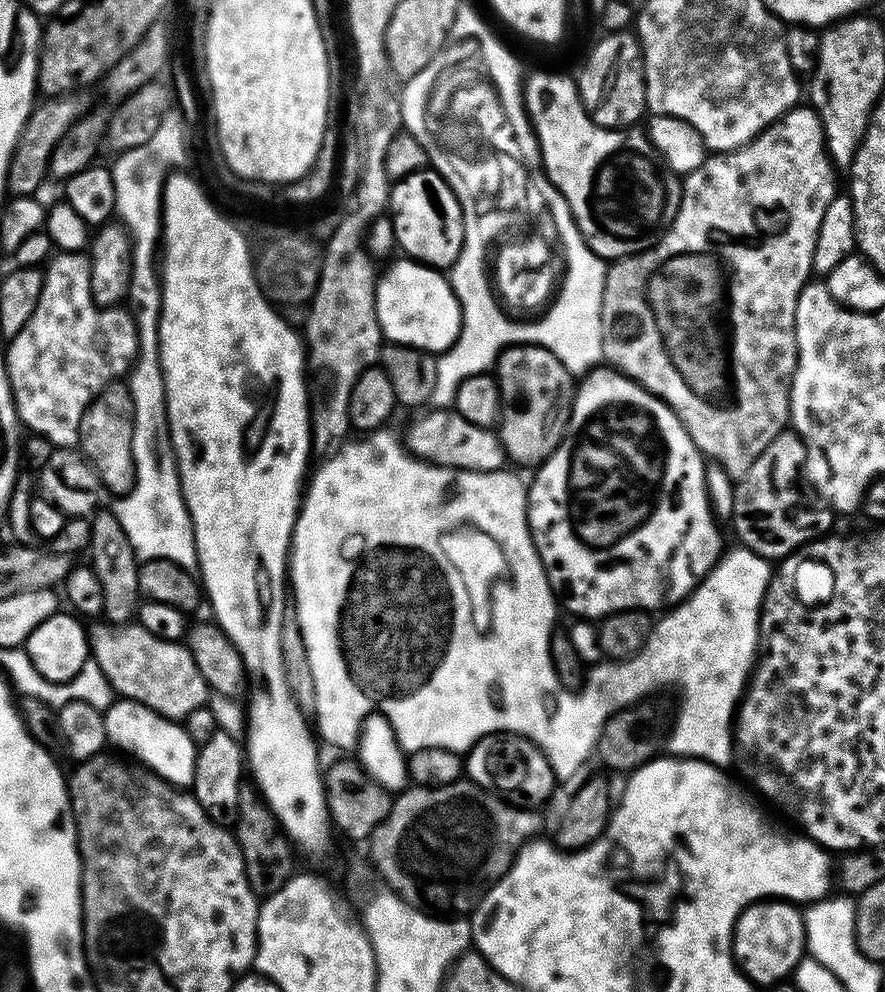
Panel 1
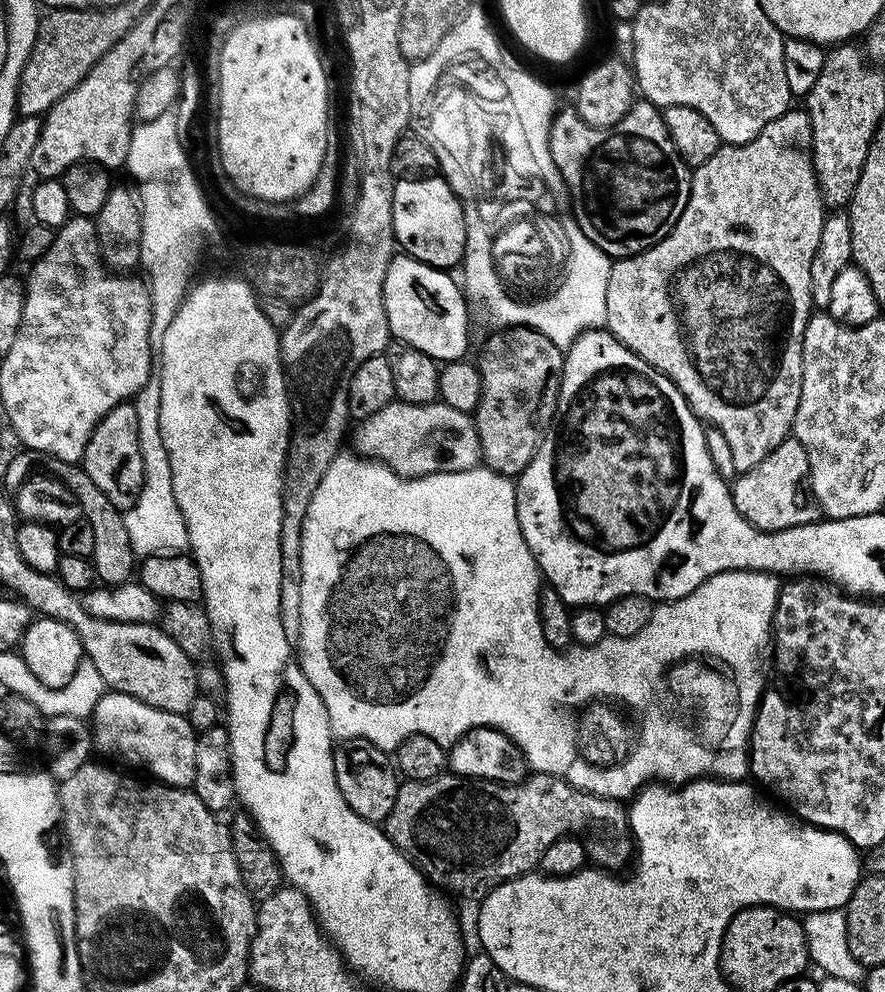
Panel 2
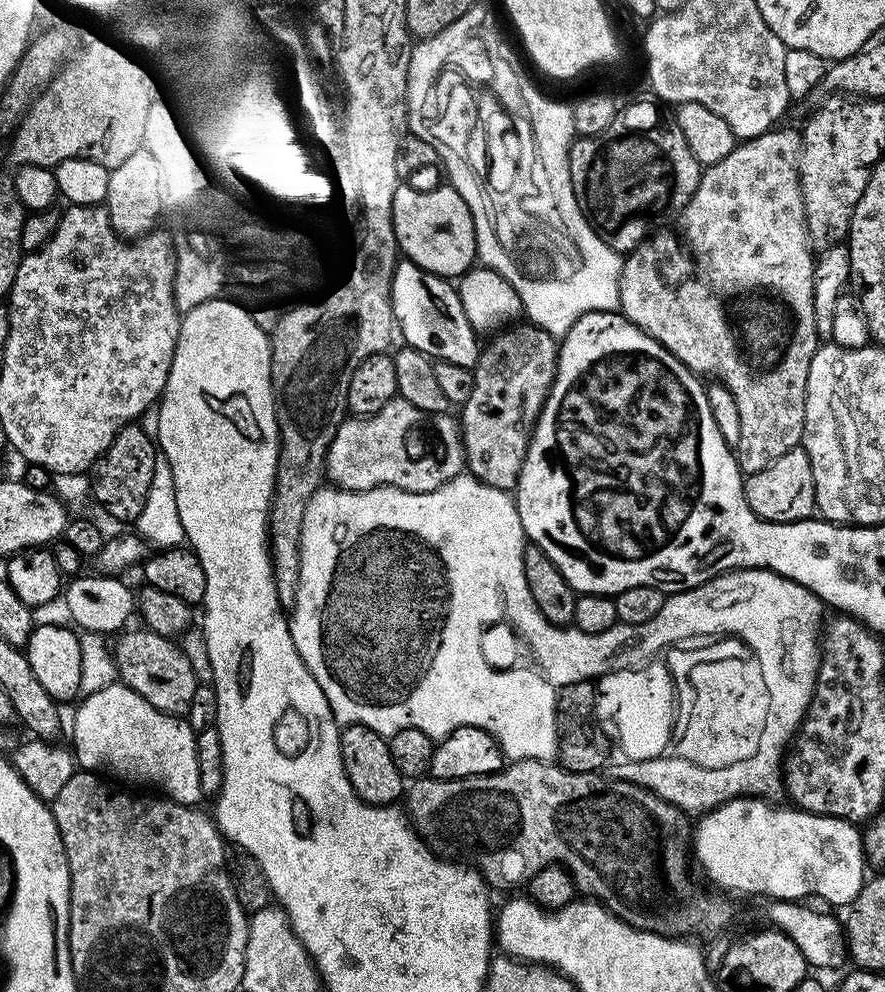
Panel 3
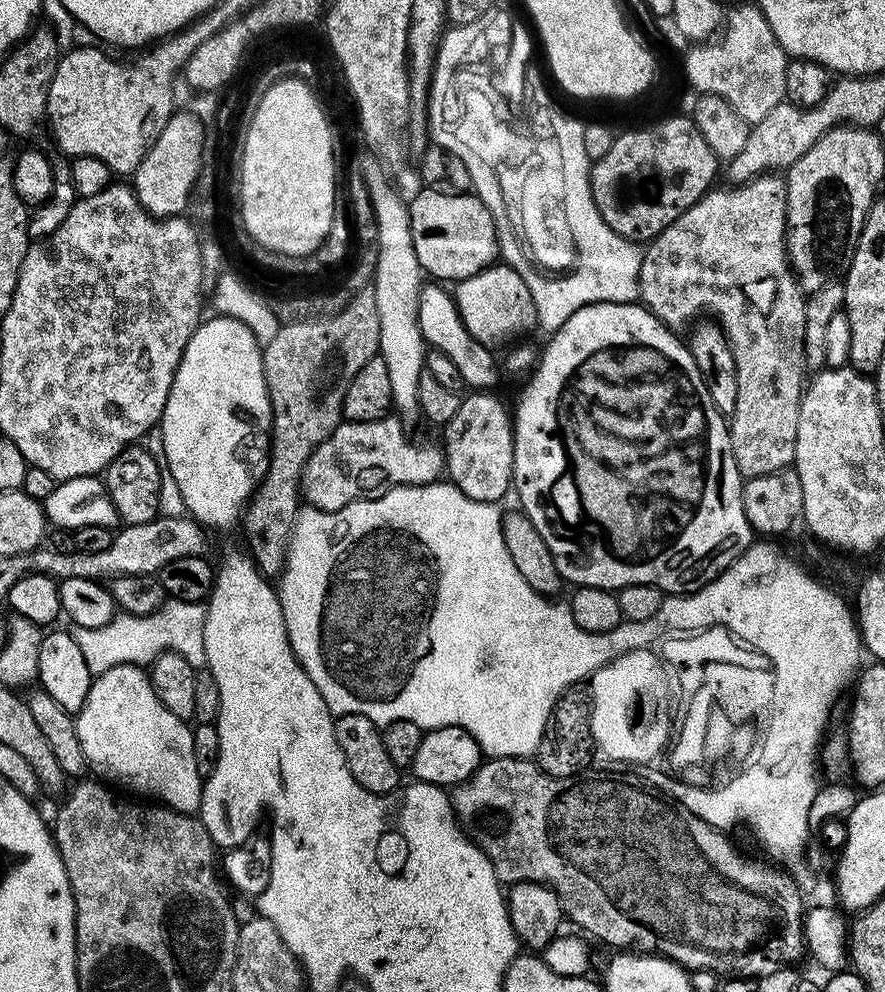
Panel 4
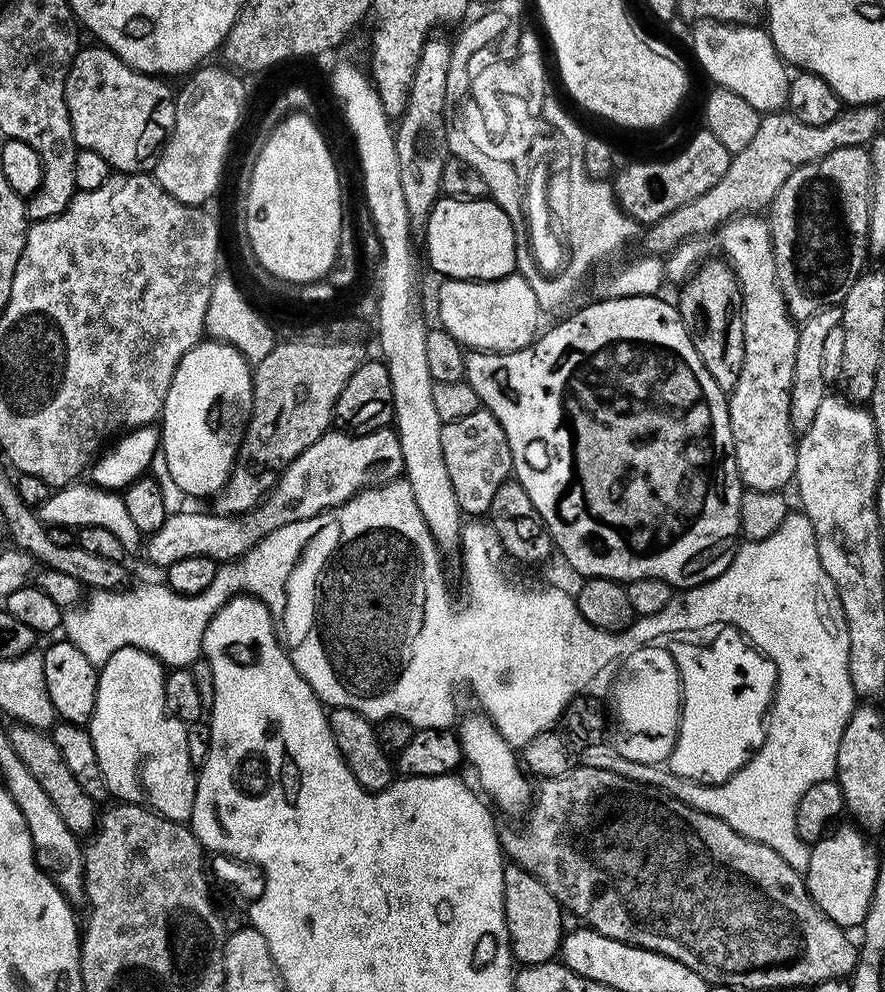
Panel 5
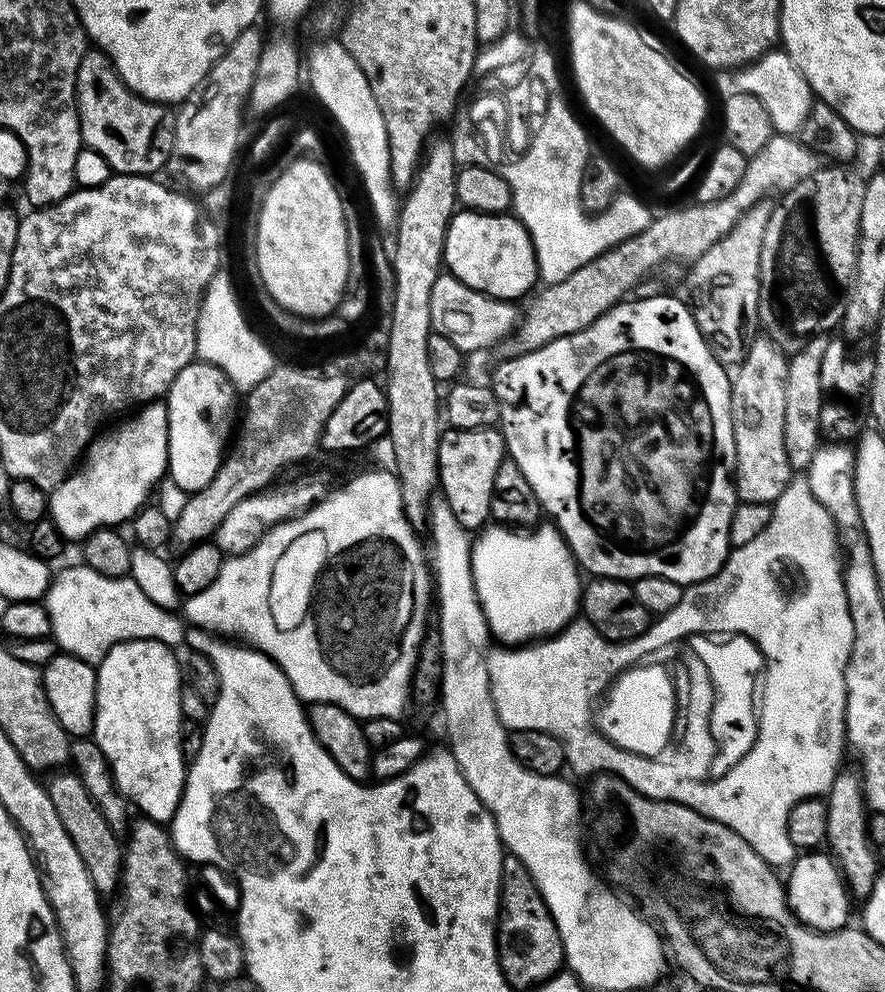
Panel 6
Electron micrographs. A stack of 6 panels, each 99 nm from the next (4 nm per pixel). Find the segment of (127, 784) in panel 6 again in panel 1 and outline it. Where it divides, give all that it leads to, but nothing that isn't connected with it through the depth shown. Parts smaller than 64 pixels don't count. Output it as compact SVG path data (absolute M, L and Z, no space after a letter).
M117 699L103 713L104 732L108 740L121 753L129 752L143 767L162 777L169 785L191 785L196 769L197 745L187 730L177 721L167 720L137 700Z

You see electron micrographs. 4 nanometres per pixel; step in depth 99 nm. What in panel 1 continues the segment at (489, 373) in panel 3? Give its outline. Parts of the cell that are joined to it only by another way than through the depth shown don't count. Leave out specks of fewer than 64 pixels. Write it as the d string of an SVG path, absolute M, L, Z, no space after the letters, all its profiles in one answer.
M536 343L512 344L505 348L496 357L494 375L500 388L500 447L509 461L535 469L560 445L564 436L568 413L572 411L573 377L550 349Z

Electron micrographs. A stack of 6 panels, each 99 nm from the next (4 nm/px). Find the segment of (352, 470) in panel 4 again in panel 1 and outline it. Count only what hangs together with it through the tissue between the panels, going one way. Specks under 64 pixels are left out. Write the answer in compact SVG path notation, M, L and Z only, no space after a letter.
M431 410L432 412L425 411L423 414L425 416L420 416L416 421L413 422L412 425L408 428L408 433L403 434L402 440L406 445L407 451L411 453L412 456L416 457L420 461L427 461L432 465L440 465L441 468L451 469L451 470L467 470L469 472L499 472L501 471L502 465L500 463L505 463L506 457L504 455L504 449L500 447L499 439L489 429L487 428L479 428L478 426L474 426L470 422L466 422L466 418L462 418L458 413L454 410Z

